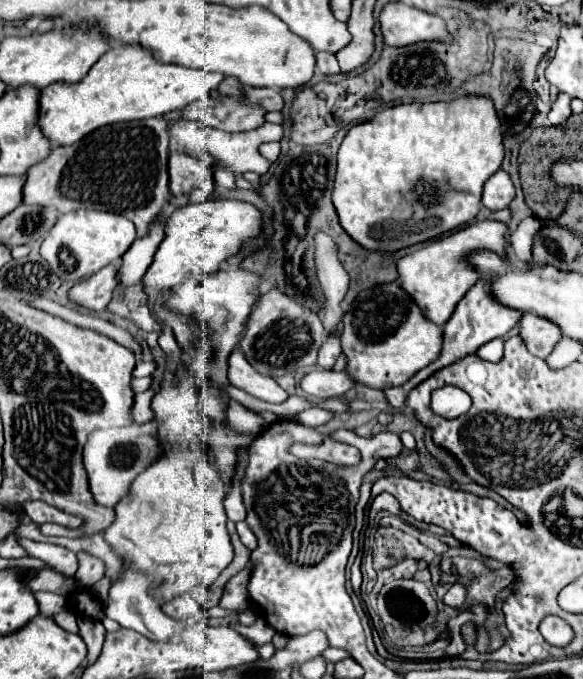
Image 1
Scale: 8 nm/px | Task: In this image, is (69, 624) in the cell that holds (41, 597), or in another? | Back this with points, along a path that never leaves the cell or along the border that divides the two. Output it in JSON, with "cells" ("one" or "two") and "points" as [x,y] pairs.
{"cells":"two","points":[[52,617],[68,610]]}

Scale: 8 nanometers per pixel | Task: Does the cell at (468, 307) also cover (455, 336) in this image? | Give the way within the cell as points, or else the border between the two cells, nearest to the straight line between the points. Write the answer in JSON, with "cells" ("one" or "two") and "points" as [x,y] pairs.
{"cells":"one","points":[[465,322]]}

